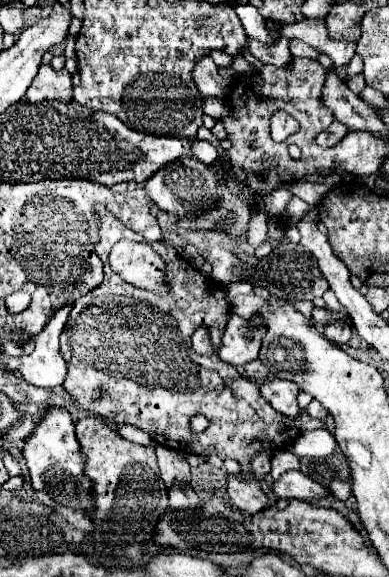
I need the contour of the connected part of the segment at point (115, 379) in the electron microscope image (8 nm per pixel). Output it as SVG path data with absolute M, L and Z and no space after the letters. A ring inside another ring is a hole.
M104 213L104 217L100 219L102 219L100 229L98 229L100 237L94 249L104 263L104 281L100 287L96 287L94 291L90 291L88 295L80 297L74 303L68 323L60 335L60 353L68 363L68 377L64 381L64 387L80 407L88 409L94 415L100 415L110 425L118 425L118 423L136 425L142 431L146 431L156 443L168 449L174 449L174 451L182 449L186 453L196 453L196 455L218 455L220 459L234 459L240 463L242 477L252 477L252 459L258 453L270 451L274 455L280 449L286 449L288 445L286 441L292 443L294 425L296 425L296 437L300 437L306 431L326 427L322 421L308 417L306 411L302 411L296 417L296 421L282 417L260 397L260 389L256 383L246 381L236 371L236 367L218 359L220 339L224 335L230 309L232 309L228 301L226 285L214 281L212 277L208 279L202 271L194 269L190 261L182 259L172 247L166 247L162 243L154 243L154 251L166 261L166 281L172 285L172 293L160 297L156 293L142 291L138 287L128 285L110 269L108 253L120 239L146 241L132 229L124 227L118 219L110 217L108 213ZM200 325L208 325L212 331L214 353L206 357L196 355L190 343L194 329ZM98 387L102 387L106 395L100 399L92 399L92 393ZM194 415L204 415L210 421L208 429L204 429L202 433L194 433L190 427L190 419Z

